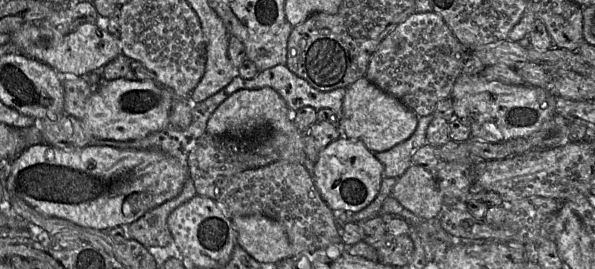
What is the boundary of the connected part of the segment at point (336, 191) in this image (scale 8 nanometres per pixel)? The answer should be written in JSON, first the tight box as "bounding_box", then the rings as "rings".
{"bounding_box":[314,140,385,212],"rings":[[[340,140],[318,156],[314,166],[314,184],[331,211],[360,212],[380,195],[385,185],[385,169],[362,143]]]}

